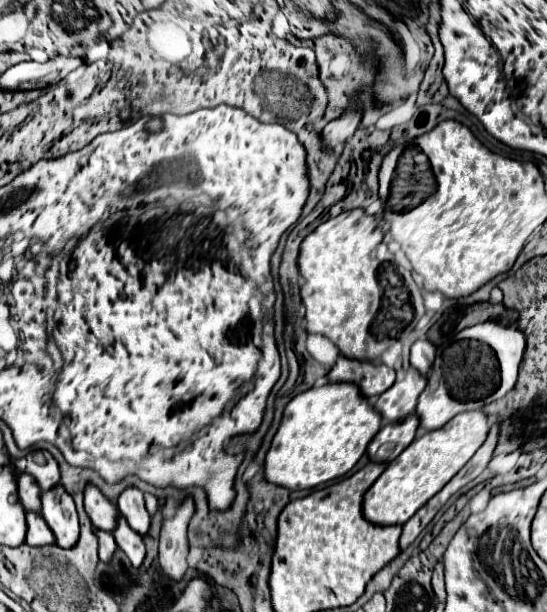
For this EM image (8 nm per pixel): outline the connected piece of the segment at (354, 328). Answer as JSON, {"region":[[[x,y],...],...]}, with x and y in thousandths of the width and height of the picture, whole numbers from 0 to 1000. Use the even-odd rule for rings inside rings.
{"region":[[[664,340],[623,346],[598,363],[587,363],[554,395],[547,415],[547,444],[554,451],[550,487],[558,497],[558,523],[565,546],[598,549],[634,585],[649,588],[689,588],[733,546],[740,536],[748,542],[762,533],[766,520],[777,513],[773,477],[748,448],[748,441],[729,444],[718,435],[715,418],[700,399],[700,376],[686,353],[667,350]],[[697,503],[697,529],[682,529]]]}

